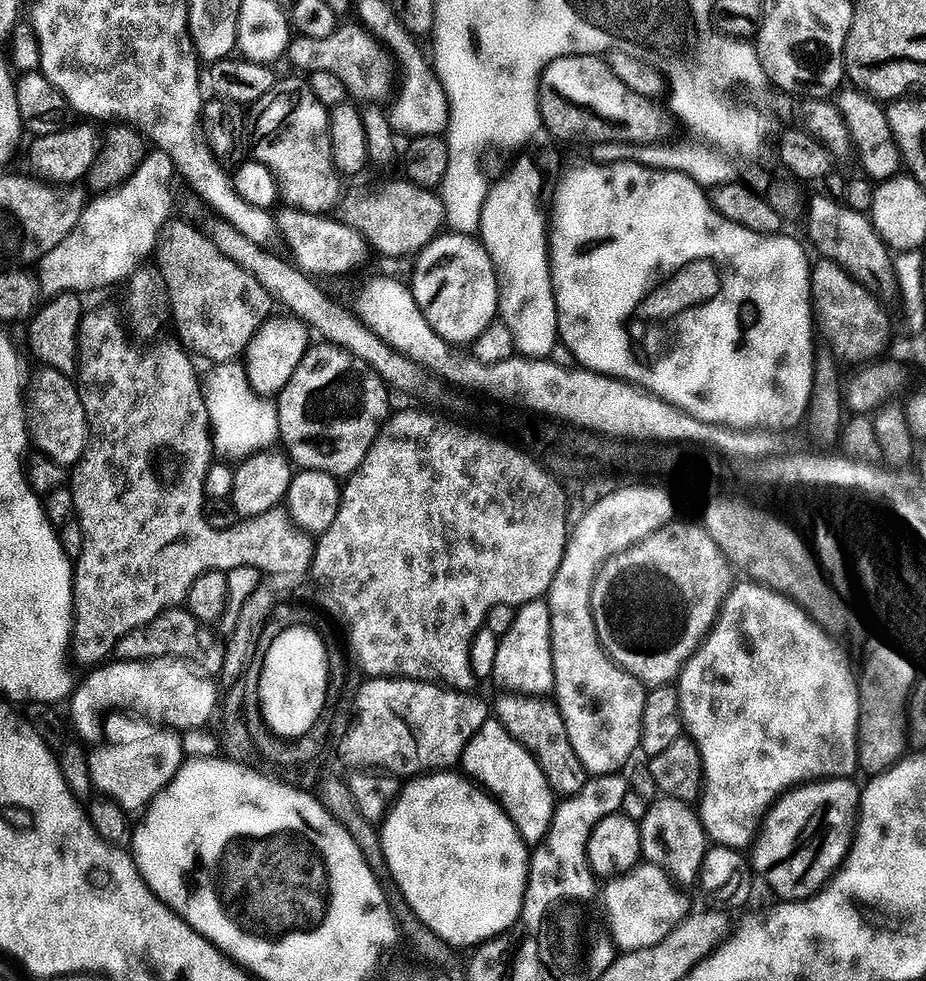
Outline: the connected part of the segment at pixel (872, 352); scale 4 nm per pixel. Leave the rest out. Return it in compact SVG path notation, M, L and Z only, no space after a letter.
M823 258L817 259L811 265L812 269L812 306L815 319L818 321L818 328L824 331L826 339L832 343L831 351L835 353L841 361L864 360L860 362L872 362L877 359L880 351L882 353L889 347L893 339L892 324L888 321L888 316L884 313L884 308L879 304L881 301L873 294L872 290L854 279L841 264L835 264L832 260Z

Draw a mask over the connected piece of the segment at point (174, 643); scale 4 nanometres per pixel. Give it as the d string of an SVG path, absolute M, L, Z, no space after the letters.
M173 610L160 616L153 624L126 637L115 650L121 661L164 660L168 657L179 661L193 662L201 673L216 678L224 671L225 645L211 636L207 627L201 626L187 610Z

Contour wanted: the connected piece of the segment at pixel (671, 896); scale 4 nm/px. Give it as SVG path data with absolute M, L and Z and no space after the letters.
M641 862L627 872L625 876L618 876L603 885L602 900L604 896L604 912L608 915L606 927L612 937L613 944L621 953L640 951L643 948L654 947L655 944L667 938L675 928L690 915L688 900L683 896L668 873L663 872L658 866Z

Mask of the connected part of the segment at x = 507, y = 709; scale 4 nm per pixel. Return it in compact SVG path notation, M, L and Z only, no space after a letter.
M524 694L528 696L504 696L494 704L494 712L499 723L531 752L533 758L540 763L540 769L546 774L548 785L557 797L577 796L586 787L590 773L582 766L574 746L570 742L570 734L566 730L566 722L560 713L560 705L551 699L543 700L540 694Z

